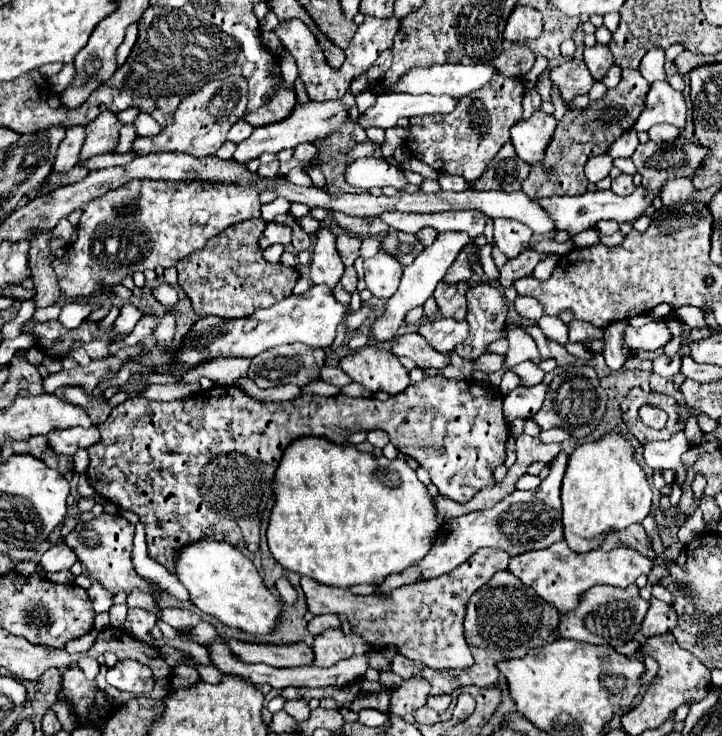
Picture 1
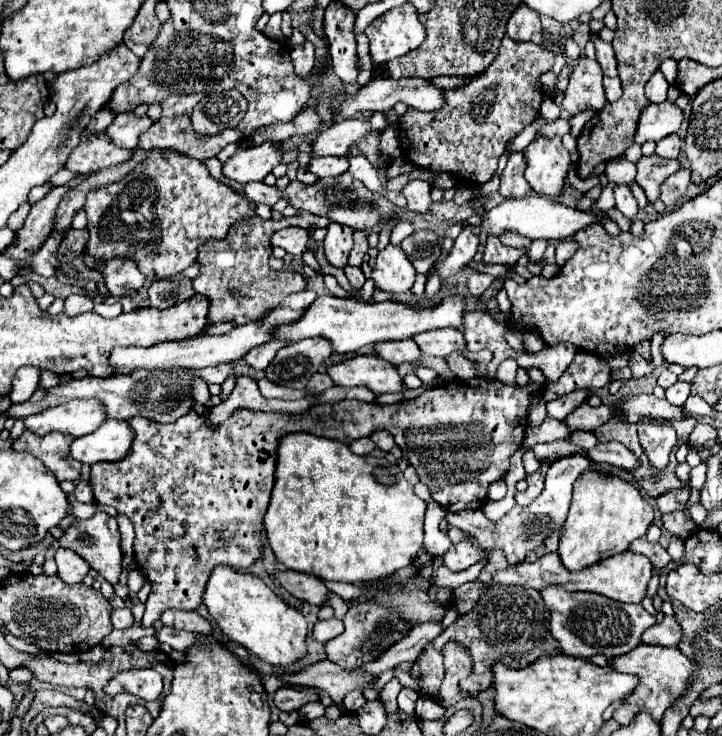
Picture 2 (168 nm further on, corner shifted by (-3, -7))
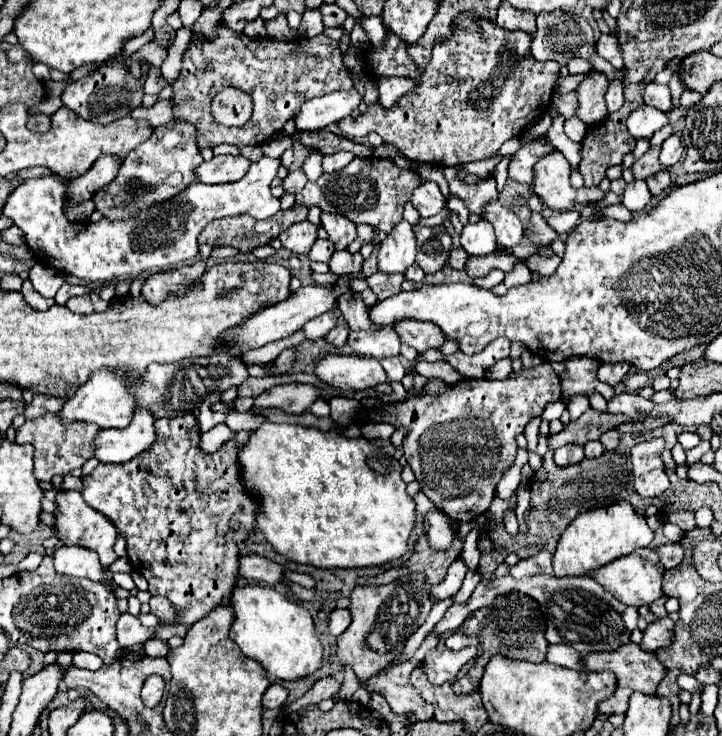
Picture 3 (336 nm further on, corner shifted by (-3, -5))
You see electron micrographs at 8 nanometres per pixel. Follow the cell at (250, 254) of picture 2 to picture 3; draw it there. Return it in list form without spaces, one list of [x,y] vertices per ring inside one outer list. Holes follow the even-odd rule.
[[[294,204],[290,210],[280,210],[276,216],[268,220],[252,220],[252,216],[232,216],[224,220],[212,220],[200,232],[198,242],[206,242],[212,248],[230,244],[238,248],[242,254],[252,252],[258,246],[268,244],[272,238],[278,238],[284,228],[290,228],[296,222],[306,220],[308,208],[304,204]]]

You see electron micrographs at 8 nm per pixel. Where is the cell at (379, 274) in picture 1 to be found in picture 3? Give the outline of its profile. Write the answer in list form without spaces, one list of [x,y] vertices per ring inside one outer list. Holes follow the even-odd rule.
[[[400,220],[392,232],[384,238],[378,250],[378,270],[386,274],[400,272],[404,274],[416,258],[416,236],[412,232],[412,224]]]

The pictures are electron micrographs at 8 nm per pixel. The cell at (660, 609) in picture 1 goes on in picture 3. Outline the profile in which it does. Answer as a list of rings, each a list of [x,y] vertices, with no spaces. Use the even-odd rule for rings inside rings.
[[[668,616],[660,618],[660,620],[652,622],[644,630],[644,638],[642,638],[640,648],[648,650],[648,652],[654,652],[654,650],[670,644],[672,642],[672,634],[674,634],[674,622]]]

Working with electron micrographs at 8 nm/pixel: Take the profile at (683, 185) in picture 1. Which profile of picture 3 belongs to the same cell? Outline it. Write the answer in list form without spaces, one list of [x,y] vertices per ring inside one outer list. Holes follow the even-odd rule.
[[[664,170],[664,172],[658,172],[656,176],[650,176],[646,180],[646,184],[648,184],[652,196],[658,196],[658,194],[662,194],[672,184],[672,180],[670,180],[670,174]]]

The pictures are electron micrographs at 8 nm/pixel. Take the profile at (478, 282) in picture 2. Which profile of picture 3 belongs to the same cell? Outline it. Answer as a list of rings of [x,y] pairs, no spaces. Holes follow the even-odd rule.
[[[494,252],[494,254],[486,254],[486,256],[470,256],[464,270],[470,278],[478,278],[478,276],[486,276],[494,268],[504,268],[504,266],[506,266],[504,254]]]

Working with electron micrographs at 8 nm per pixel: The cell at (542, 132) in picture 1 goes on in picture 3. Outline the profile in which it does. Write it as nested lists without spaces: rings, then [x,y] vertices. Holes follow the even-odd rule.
[[[552,152],[536,164],[534,192],[536,196],[552,210],[572,210],[580,204],[596,204],[606,198],[606,192],[600,188],[574,190],[570,184],[570,164],[562,152]]]

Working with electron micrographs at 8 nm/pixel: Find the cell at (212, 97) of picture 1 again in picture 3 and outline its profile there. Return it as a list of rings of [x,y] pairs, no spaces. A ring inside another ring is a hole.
[[[224,88],[212,102],[212,114],[218,124],[244,126],[252,118],[252,98],[240,88]]]

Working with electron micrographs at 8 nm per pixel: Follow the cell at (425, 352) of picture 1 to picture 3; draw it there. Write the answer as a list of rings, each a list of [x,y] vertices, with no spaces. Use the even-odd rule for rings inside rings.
[[[380,328],[372,332],[352,332],[348,336],[350,348],[358,356],[368,356],[376,360],[384,360],[400,354],[400,338],[394,328]]]

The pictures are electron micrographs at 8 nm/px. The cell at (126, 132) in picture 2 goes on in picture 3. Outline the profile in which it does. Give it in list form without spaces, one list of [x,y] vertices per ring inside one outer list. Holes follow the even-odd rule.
[[[158,100],[150,108],[140,106],[130,116],[136,118],[136,120],[148,120],[152,126],[162,126],[162,124],[166,124],[174,118],[172,116],[172,100]]]

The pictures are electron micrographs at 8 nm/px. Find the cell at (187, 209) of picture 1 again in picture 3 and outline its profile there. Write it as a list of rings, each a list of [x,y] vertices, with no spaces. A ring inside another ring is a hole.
[[[172,120],[164,126],[154,128],[154,134],[138,144],[126,158],[114,182],[94,194],[96,210],[108,220],[128,220],[136,212],[150,208],[152,204],[170,200],[182,192],[188,184],[196,182],[194,168],[202,162],[200,148],[196,144],[196,128],[184,120]]]

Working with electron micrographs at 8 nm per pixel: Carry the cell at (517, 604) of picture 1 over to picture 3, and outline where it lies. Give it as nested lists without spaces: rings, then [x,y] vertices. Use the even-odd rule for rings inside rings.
[[[510,592],[506,596],[500,596],[500,600],[496,598],[494,606],[472,614],[472,618],[478,620],[478,628],[470,630],[468,626],[462,626],[462,632],[482,638],[482,654],[476,658],[474,666],[468,670],[468,674],[464,678],[454,680],[452,688],[456,694],[478,692],[480,678],[484,674],[484,666],[488,664],[488,660],[494,654],[502,654],[502,656],[510,656],[514,660],[526,660],[526,662],[544,662],[546,660],[546,652],[548,652],[548,642],[544,638],[546,622],[540,612],[540,606],[532,598],[528,598],[520,592]]]

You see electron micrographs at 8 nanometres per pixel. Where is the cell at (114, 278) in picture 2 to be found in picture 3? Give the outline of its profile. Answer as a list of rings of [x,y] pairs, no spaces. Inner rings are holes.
[[[262,156],[262,160],[254,162],[248,170],[248,174],[244,178],[240,178],[238,182],[232,184],[190,184],[184,192],[176,194],[170,202],[166,200],[166,204],[154,204],[152,208],[138,212],[132,220],[108,220],[102,218],[100,222],[92,224],[92,222],[70,222],[64,214],[64,202],[66,202],[66,186],[54,178],[54,176],[44,176],[44,178],[32,178],[22,182],[12,196],[8,198],[6,206],[4,206],[4,214],[24,232],[26,244],[30,246],[30,250],[48,266],[52,266],[54,270],[62,272],[62,274],[72,274],[76,278],[82,278],[86,282],[94,282],[94,280],[108,280],[112,276],[116,276],[118,280],[134,280],[138,274],[142,274],[144,270],[168,270],[166,266],[176,266],[178,262],[184,260],[192,260],[198,254],[196,248],[196,240],[198,234],[204,230],[204,226],[208,222],[212,222],[214,218],[224,218],[224,216],[240,216],[240,214],[248,214],[256,220],[264,220],[274,216],[280,210],[280,200],[274,198],[270,191],[270,182],[276,178],[280,160],[276,158],[268,158]]]

